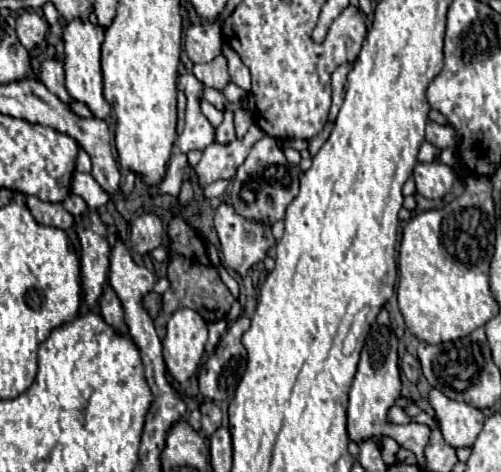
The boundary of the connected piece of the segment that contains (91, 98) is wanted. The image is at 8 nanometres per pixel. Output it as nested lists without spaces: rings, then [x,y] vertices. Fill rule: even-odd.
[[[74,19],[72,23],[66,25],[64,31],[64,49],[66,49],[66,59],[64,59],[64,73],[66,73],[66,89],[72,99],[88,105],[92,115],[96,119],[108,119],[112,113],[110,103],[102,95],[102,71],[100,71],[100,45],[104,41],[104,31],[100,31],[92,23],[84,23],[80,19]]]

